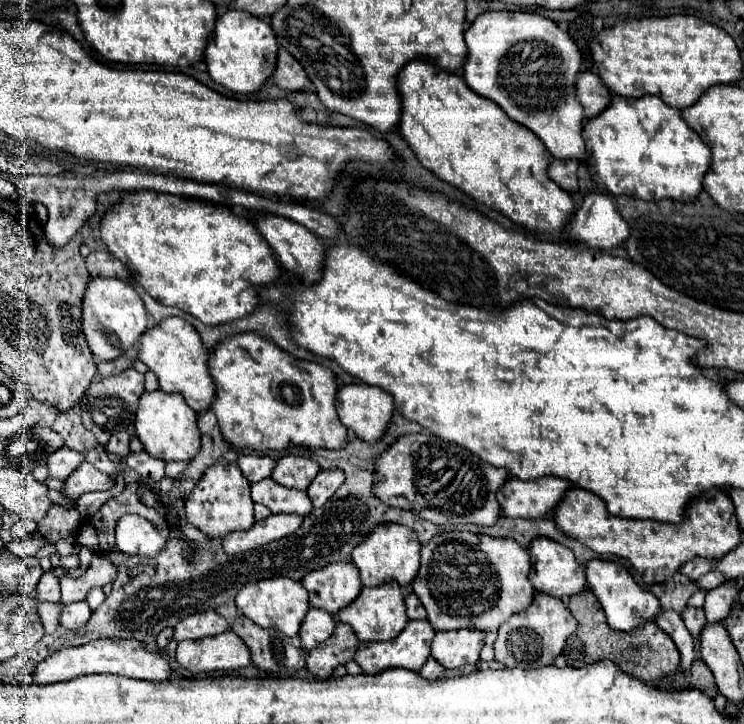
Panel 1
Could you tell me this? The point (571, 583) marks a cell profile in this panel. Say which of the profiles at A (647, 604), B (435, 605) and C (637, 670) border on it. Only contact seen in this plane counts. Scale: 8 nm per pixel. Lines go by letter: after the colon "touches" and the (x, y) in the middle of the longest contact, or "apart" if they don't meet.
A: touches (585, 577)
B: touches (530, 570)
C: touches (576, 594)

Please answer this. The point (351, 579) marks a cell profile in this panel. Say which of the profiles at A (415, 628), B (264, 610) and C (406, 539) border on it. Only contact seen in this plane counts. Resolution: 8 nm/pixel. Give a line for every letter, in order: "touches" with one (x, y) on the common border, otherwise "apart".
A: apart
B: touches (307, 592)
C: touches (358, 571)

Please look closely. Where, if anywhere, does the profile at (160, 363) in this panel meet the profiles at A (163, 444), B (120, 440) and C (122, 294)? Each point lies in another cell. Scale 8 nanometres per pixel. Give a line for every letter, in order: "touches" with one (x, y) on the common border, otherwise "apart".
A: touches (183, 398)
B: apart
C: touches (141, 335)

